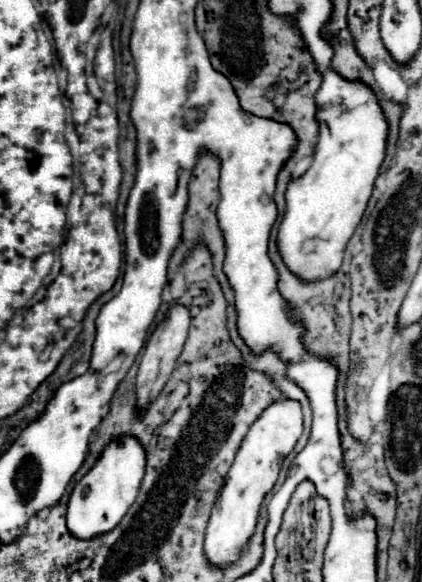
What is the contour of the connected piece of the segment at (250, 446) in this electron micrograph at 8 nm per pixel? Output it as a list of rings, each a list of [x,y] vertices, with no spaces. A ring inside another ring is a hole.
[[[280,398],[272,402],[250,426],[248,434],[244,436],[236,452],[234,464],[226,474],[226,484],[218,496],[218,502],[212,508],[212,516],[206,528],[204,552],[212,564],[226,566],[238,558],[240,550],[254,534],[264,496],[274,488],[280,466],[284,458],[294,450],[300,436],[302,436],[302,408],[298,400]]]

